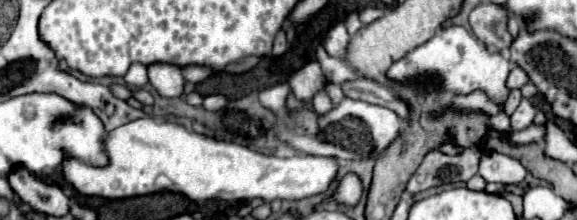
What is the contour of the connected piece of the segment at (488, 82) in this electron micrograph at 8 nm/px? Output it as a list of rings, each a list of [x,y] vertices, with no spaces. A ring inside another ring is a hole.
[[[450,26],[436,32],[432,40],[408,52],[402,60],[394,62],[388,70],[388,78],[392,80],[428,80],[432,74],[444,78],[444,90],[468,94],[476,88],[484,90],[494,102],[504,104],[508,96],[506,76],[510,72],[510,62],[500,54],[478,42],[472,32],[462,26]]]

